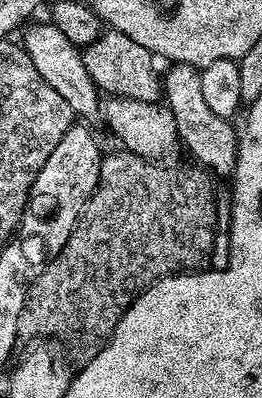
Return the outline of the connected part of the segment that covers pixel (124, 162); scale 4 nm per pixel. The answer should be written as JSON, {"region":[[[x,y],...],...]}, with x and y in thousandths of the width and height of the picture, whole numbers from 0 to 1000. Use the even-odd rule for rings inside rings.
{"region":[[[450,372],[439,387],[408,384],[382,412],[382,452],[374,467],[351,482],[336,513],[313,525],[313,540],[298,548],[298,560],[275,573],[275,593],[260,593],[260,613],[229,623],[229,633],[153,683],[153,693],[122,714],[115,739],[99,749],[99,771],[84,786],[80,837],[115,849],[141,839],[179,839],[191,849],[225,849],[290,897],[309,905],[340,905],[366,897],[382,882],[420,862],[420,847],[435,839],[435,827],[458,814],[473,784],[546,739],[565,721],[607,698],[641,698],[656,688],[706,688],[740,683],[775,666],[771,656],[817,628],[817,585],[832,578],[832,518],[817,510],[817,467],[805,440],[775,420],[752,412],[725,417],[618,417],[615,405],[542,397],[531,387],[511,387],[477,372]]]}

